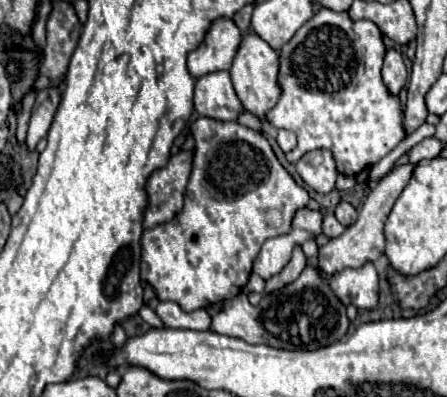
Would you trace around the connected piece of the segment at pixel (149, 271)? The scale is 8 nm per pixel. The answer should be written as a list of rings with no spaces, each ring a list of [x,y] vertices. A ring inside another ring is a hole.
[[[198,118],[192,124],[192,134],[196,140],[194,168],[184,194],[184,210],[174,220],[144,230],[140,262],[142,280],[156,290],[160,300],[176,302],[184,312],[194,312],[208,304],[238,296],[250,278],[252,262],[260,246],[268,238],[290,232],[294,212],[302,210],[310,200],[308,192],[282,168],[262,134],[238,122],[220,122],[212,118]]]

